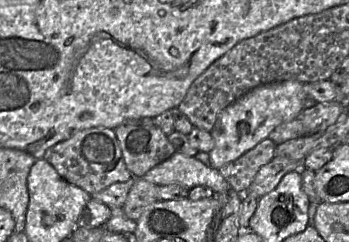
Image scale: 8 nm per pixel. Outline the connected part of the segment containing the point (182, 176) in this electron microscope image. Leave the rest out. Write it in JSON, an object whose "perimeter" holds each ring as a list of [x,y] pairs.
{"perimeter":[[[178,152],[136,179],[144,179],[159,186],[178,184],[187,189],[207,186],[215,193],[224,193],[231,189],[217,169],[204,165],[194,156]]]}

